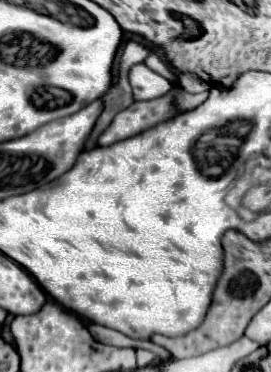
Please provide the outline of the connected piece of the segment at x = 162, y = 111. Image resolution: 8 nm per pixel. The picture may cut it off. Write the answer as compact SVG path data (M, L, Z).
M172 89L162 99L140 101L140 103L132 103L130 107L122 109L112 119L112 123L104 129L104 133L98 137L98 145L106 147L110 143L128 139L130 135L136 135L136 133L144 131L146 127L154 127L154 123L162 123L162 121L178 115L178 111L172 105L174 93L176 93L176 89Z

